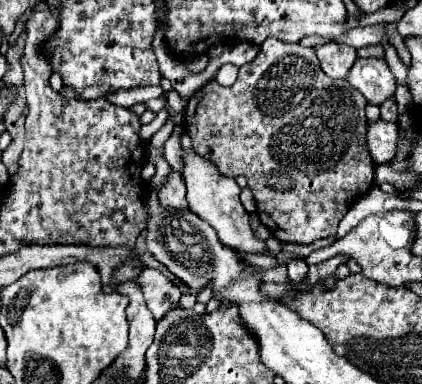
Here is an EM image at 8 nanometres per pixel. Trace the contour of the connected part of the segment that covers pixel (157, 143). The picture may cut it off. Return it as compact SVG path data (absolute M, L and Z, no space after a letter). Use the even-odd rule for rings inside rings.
M169 116L167 119L167 123L163 125L160 130L150 140L150 144L152 144L156 148L163 148L164 143L168 139L168 137L172 134L173 132L173 118L172 116Z

